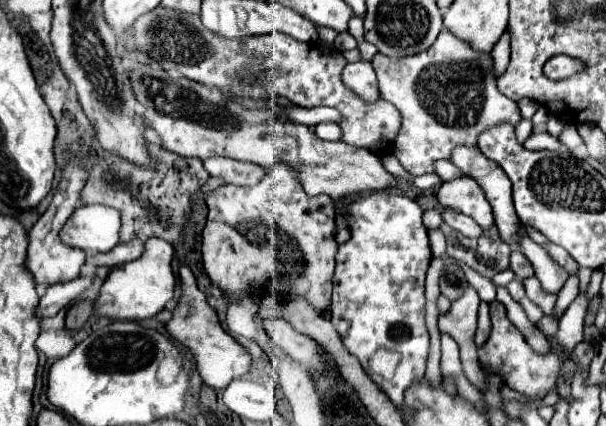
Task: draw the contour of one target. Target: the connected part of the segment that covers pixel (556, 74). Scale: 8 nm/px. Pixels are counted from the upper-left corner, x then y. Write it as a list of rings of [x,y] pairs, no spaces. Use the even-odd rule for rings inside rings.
[[[557,55],[545,63],[543,73],[545,73],[545,77],[557,81],[557,79],[565,79],[565,77],[577,73],[579,69],[581,69],[581,63],[577,59],[571,59],[567,55]]]

